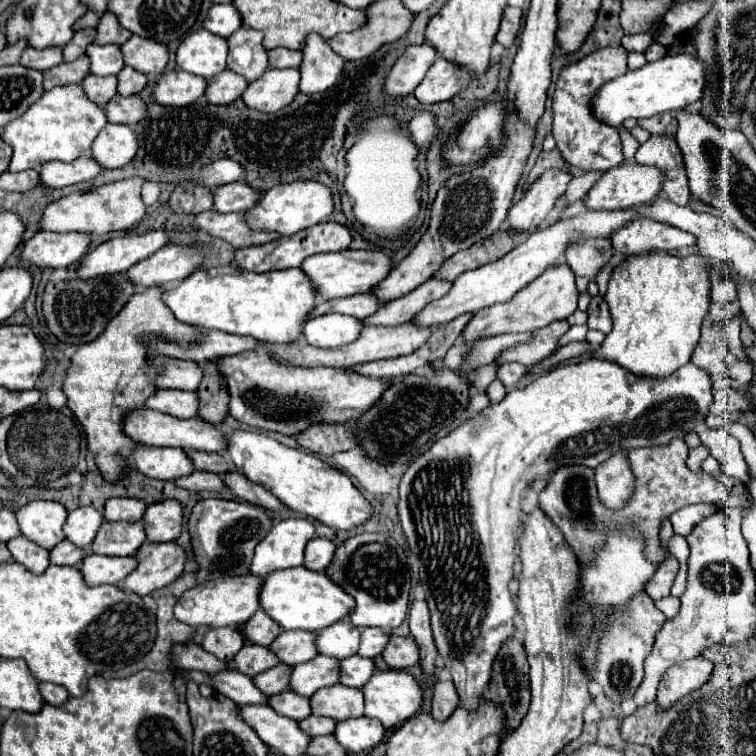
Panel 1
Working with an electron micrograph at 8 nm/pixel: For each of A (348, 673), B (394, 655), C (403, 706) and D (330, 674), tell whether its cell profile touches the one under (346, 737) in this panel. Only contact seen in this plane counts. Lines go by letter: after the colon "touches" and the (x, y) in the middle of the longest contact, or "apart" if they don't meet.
A: apart
B: apart
C: touches (376, 719)
D: apart

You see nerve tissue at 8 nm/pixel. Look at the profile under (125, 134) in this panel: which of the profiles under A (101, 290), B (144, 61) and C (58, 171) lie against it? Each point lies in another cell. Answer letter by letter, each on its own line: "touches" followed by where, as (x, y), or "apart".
A: apart
B: apart
C: touches (96, 161)

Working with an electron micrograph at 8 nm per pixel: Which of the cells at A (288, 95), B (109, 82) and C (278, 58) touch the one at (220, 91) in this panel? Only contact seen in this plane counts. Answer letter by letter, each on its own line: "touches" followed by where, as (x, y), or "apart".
A: touches (243, 90)
B: apart
C: apart

